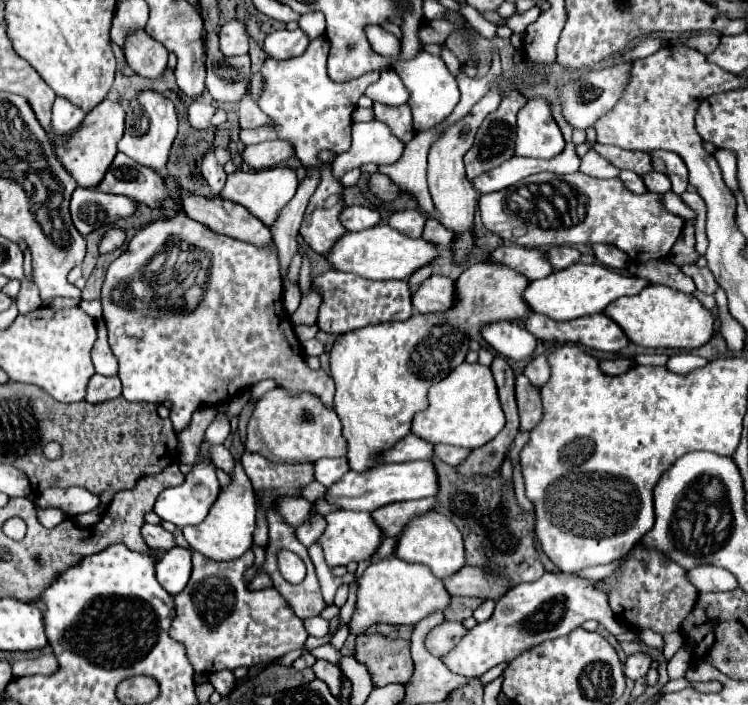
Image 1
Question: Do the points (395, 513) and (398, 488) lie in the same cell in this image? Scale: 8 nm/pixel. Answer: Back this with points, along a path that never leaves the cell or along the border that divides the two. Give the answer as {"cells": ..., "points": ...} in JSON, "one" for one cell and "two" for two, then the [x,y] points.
{"cells":"two","points":[[371,512],[376,511],[377,509],[384,507],[385,505],[390,505],[391,503],[412,501],[415,499],[424,499],[425,497],[436,496]]}

